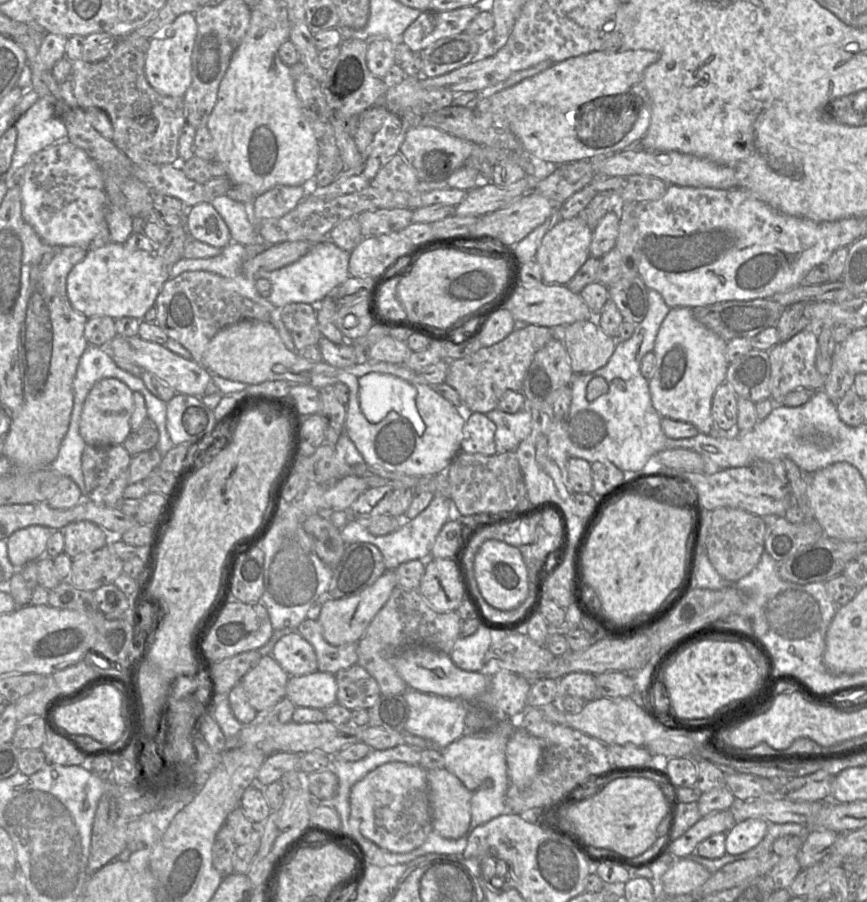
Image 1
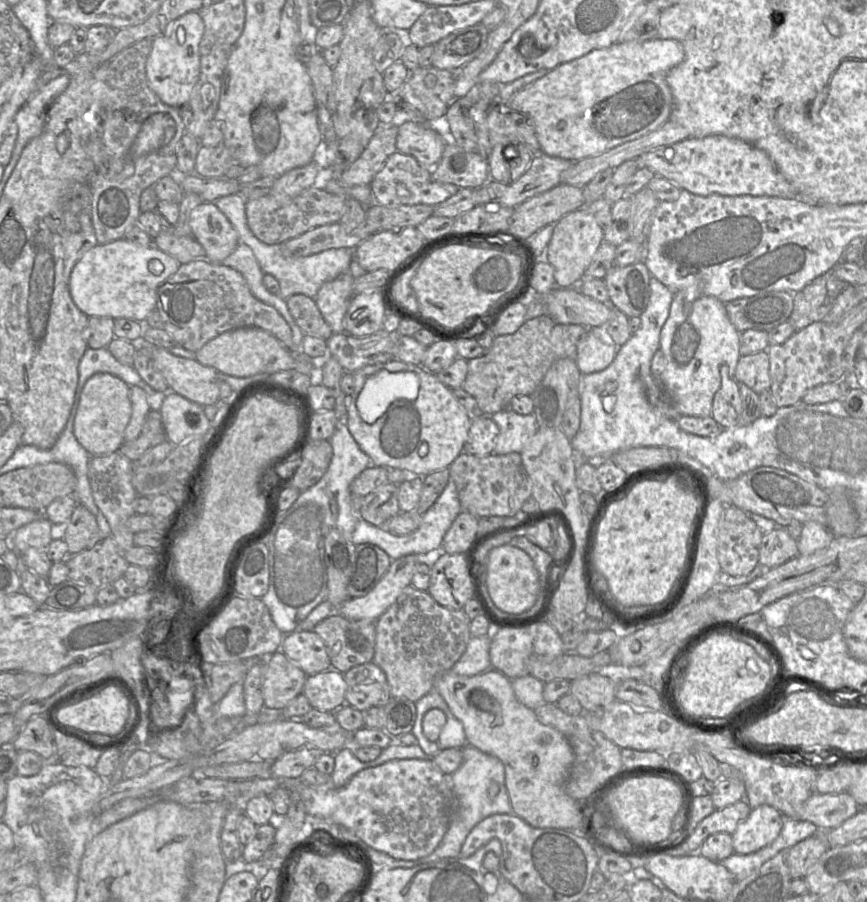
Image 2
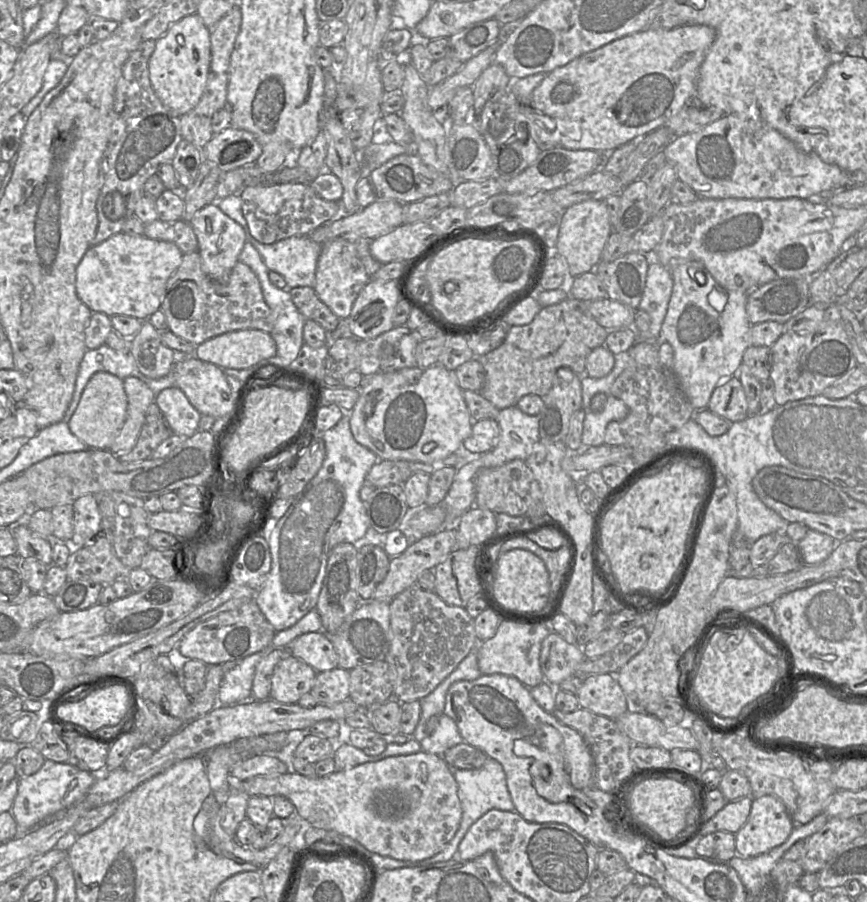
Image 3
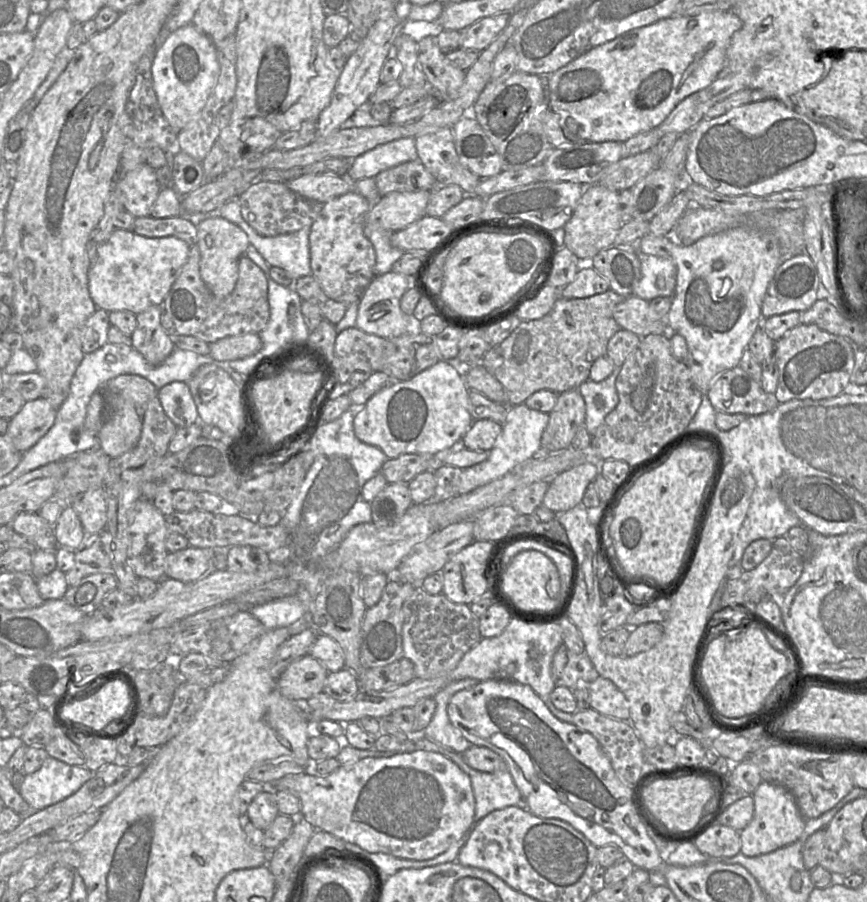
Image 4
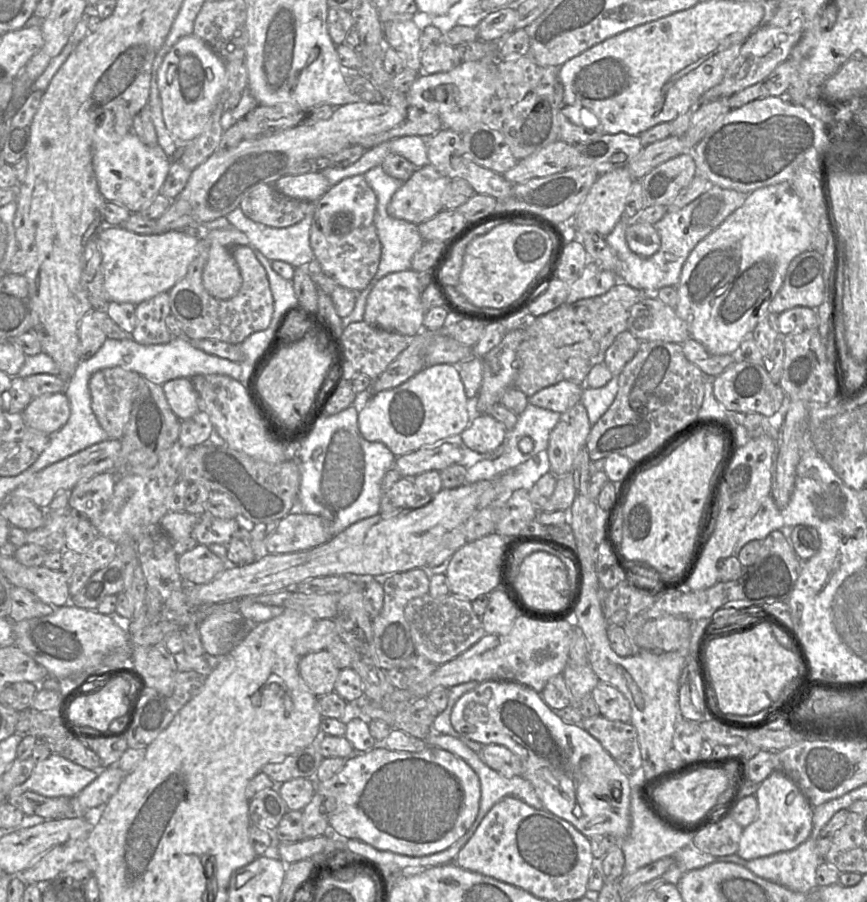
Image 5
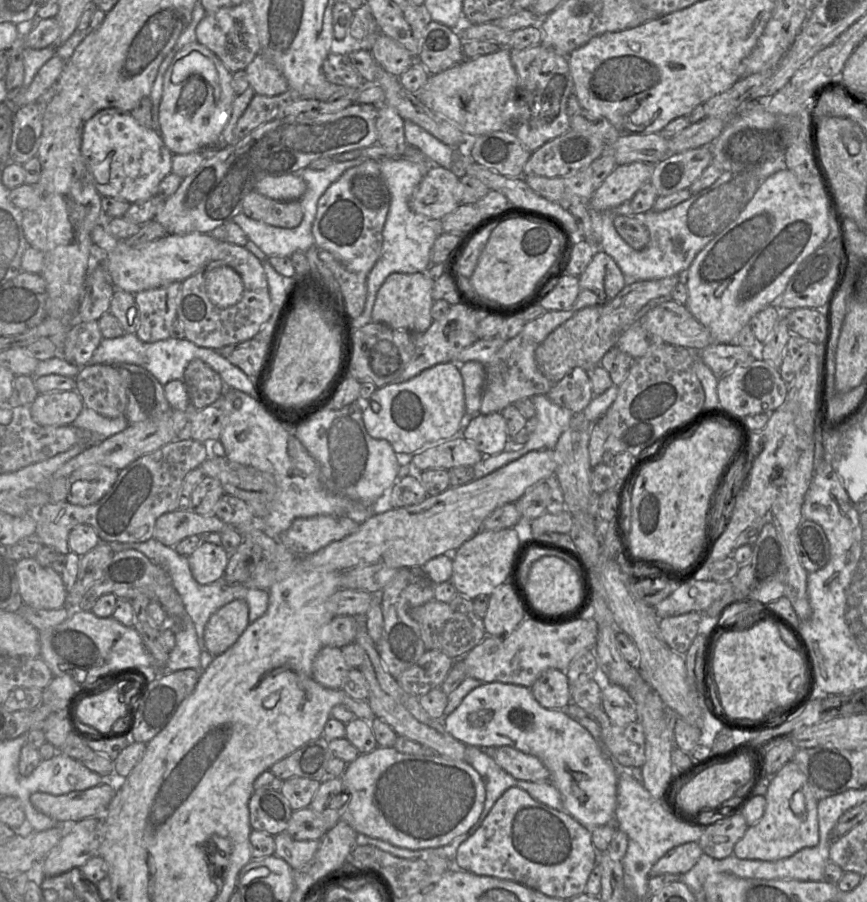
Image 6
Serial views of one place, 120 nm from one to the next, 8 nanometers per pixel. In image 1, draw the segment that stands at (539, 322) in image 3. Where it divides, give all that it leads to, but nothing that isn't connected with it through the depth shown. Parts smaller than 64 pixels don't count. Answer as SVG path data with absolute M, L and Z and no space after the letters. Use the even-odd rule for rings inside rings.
M529 324L513 330L505 339L476 352L449 362L445 383L459 394L463 406L472 412L486 414L498 408L507 390L522 391L523 382L535 354L551 339L560 337L561 329Z

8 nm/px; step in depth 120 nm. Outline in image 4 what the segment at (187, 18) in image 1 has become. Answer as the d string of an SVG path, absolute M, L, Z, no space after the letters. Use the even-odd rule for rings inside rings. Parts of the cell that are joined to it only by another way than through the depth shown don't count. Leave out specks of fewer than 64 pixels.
M193 24L172 32L156 51L151 66L153 87L161 111L176 132L188 127L201 113L219 76L214 43Z

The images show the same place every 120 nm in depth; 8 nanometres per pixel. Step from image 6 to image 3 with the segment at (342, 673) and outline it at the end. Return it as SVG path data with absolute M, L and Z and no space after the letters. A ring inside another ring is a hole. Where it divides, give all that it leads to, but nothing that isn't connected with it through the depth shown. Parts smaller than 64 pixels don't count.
M288 654L275 666L270 698L282 704L296 704L304 694L311 692L317 673L314 668L303 660Z

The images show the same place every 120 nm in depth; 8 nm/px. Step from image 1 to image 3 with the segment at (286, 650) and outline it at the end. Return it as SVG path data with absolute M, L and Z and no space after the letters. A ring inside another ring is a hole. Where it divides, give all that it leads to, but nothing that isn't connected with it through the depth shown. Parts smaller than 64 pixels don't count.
M325 631L304 633L287 648L291 655L303 660L318 673L338 667L338 655Z

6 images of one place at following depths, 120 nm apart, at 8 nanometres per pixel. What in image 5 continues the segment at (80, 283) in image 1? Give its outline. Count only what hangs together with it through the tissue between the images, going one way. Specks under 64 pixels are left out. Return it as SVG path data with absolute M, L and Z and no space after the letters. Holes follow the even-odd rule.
M105 225L97 235L102 256L104 287L108 299L138 305L154 296L169 292L187 274L198 251L195 233L173 230L163 234L140 235L121 226Z

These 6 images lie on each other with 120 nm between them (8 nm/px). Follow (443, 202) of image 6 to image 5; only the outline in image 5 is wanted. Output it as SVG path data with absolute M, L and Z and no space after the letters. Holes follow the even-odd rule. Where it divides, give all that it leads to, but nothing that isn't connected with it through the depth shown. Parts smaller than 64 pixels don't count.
M430 164L417 168L392 196L387 206L388 214L416 225L433 218L443 210L443 195L449 181Z

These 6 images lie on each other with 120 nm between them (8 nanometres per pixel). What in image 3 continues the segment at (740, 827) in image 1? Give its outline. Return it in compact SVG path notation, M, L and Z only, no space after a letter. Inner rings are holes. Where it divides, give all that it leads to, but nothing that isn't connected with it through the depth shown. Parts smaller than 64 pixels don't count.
M771 795L754 798L746 823L735 834L736 854L754 857L783 844L794 821L784 803Z

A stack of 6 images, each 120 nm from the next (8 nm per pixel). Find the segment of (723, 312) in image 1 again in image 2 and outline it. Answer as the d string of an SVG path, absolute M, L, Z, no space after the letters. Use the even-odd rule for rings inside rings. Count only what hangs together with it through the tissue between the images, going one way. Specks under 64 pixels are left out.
M790 291L762 292L725 303L728 317L738 332L749 329L770 331L787 321L794 307Z

